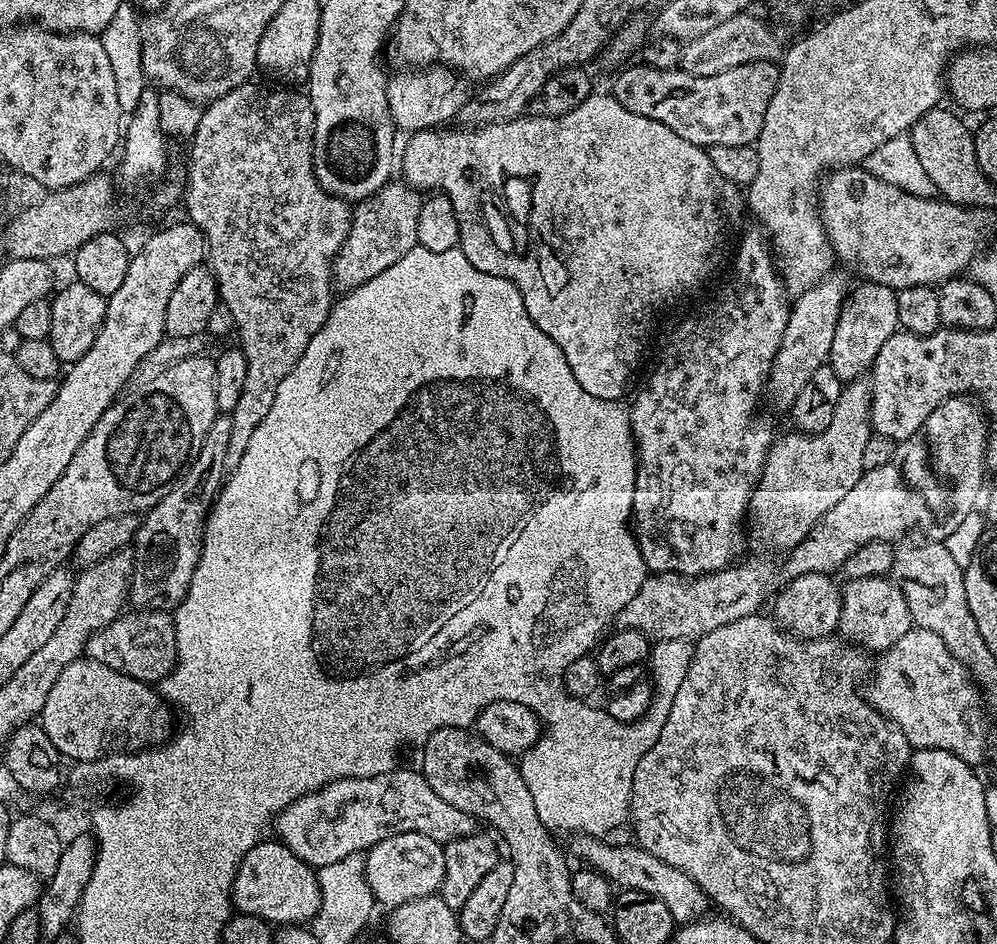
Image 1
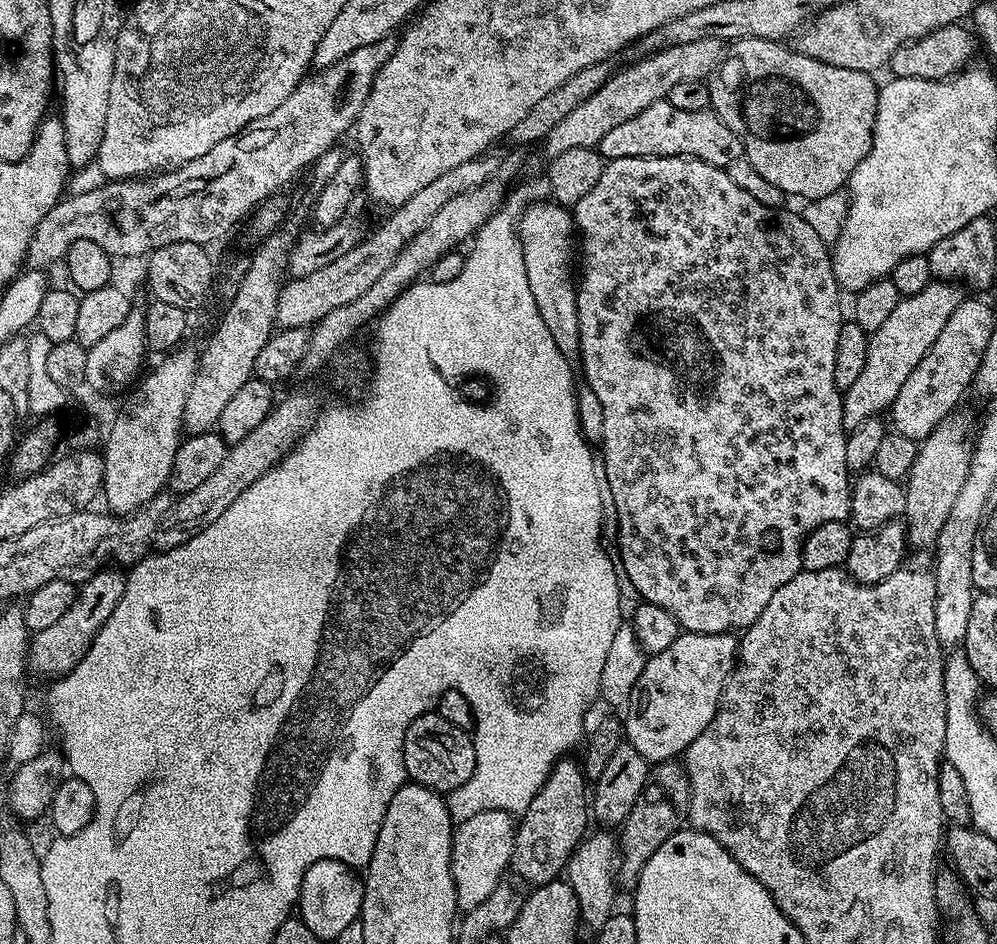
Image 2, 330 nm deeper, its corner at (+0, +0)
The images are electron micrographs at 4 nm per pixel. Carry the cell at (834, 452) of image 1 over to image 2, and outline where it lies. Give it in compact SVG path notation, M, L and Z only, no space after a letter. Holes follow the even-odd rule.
M933 282L926 290L918 290L918 294L901 296L898 306L886 317L886 323L869 335L862 375L843 393L845 429L854 429L891 409L894 398L898 398L898 390L902 390L906 378L910 378L914 366L926 358L926 350L930 350L938 334L942 334L946 318L960 305L962 296L956 293L956 288L952 282Z

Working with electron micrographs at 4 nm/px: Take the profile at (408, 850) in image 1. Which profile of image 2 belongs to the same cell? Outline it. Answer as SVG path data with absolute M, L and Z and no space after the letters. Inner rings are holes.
M486 810L476 812L474 818L466 818L455 825L452 834L452 878L454 880L454 890L456 891L457 909L469 912L474 910L474 906L482 906L490 894L505 879L504 871L509 871L512 863L512 847L516 837L517 821L513 813L502 810Z

